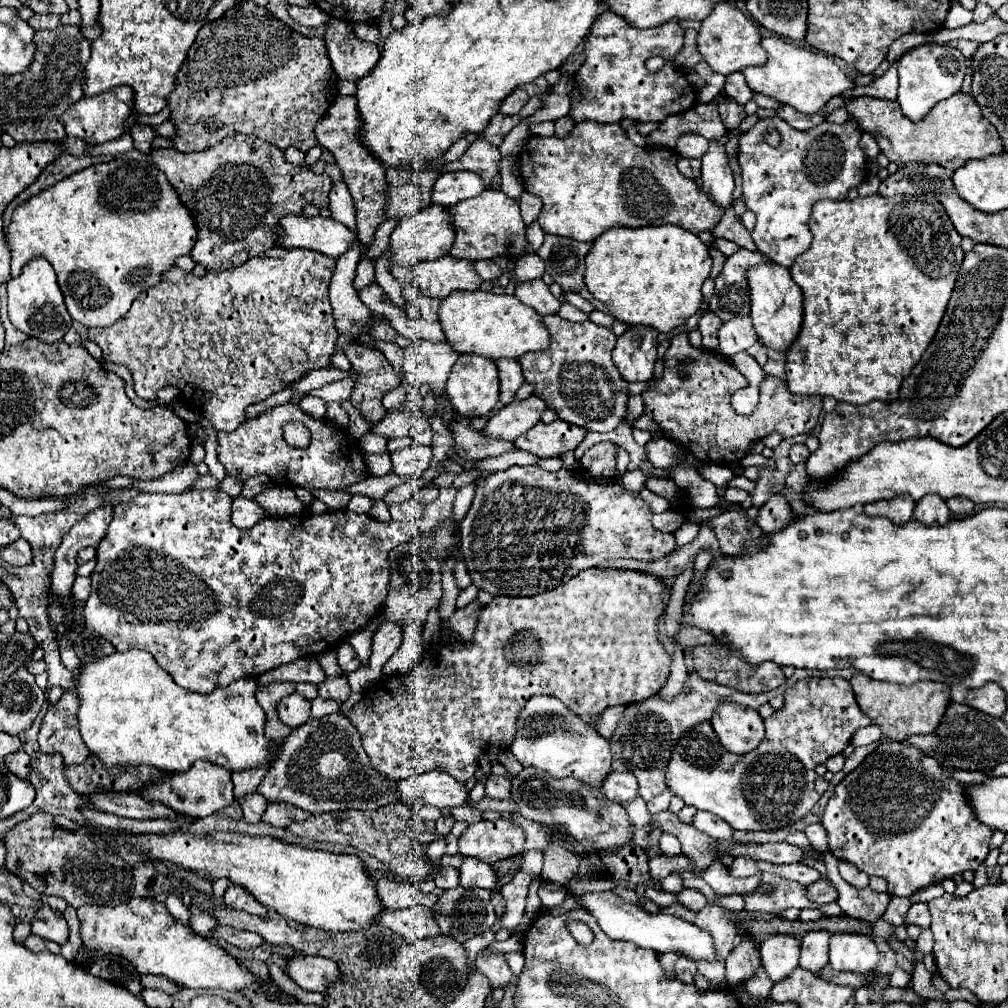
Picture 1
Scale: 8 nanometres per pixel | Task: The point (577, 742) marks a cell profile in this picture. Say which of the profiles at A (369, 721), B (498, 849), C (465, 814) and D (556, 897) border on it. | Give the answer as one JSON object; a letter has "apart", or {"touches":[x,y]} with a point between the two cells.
{"A":{"touches":[560,701]},"B":"apart","C":"apart","D":"apart"}

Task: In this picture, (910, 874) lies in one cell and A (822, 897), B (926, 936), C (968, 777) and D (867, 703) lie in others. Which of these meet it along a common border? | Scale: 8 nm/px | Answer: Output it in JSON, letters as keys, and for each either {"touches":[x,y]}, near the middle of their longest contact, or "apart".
{"A":"apart","B":"apart","C":{"touches":[955,779]},"D":{"touches":[895,740]}}

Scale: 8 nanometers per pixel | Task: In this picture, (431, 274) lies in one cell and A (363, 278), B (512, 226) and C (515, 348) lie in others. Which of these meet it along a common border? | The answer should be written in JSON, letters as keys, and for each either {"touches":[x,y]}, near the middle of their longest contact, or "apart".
{"A":"apart","B":{"touches":[461,258]},"C":{"touches":[460,289]}}

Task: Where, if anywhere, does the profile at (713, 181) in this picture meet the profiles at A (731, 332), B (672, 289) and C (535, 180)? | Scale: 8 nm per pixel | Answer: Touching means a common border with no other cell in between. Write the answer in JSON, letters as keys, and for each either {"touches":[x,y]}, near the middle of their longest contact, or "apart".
{"A":"apart","B":"apart","C":{"touches":[713,199]}}

